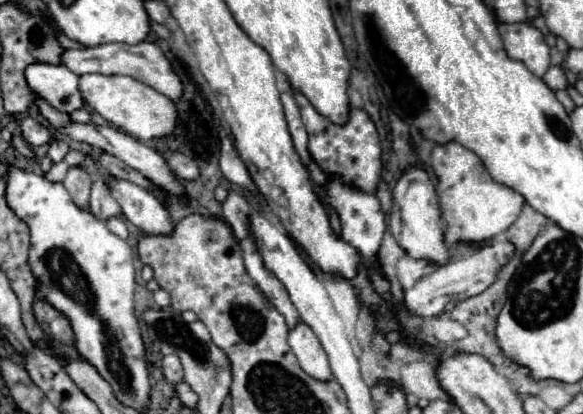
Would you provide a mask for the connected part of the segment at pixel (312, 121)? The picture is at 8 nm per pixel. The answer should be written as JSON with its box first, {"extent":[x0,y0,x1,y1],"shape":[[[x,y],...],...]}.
{"extent":[293,89,381,193],"shape":[[[293,89],[293,97],[301,109],[301,119],[309,136],[308,150],[313,161],[329,177],[341,177],[345,185],[351,185],[363,193],[375,193],[381,183],[381,143],[375,123],[363,109],[349,109],[349,119],[345,125],[331,123],[327,117],[317,113],[305,95]]]}

